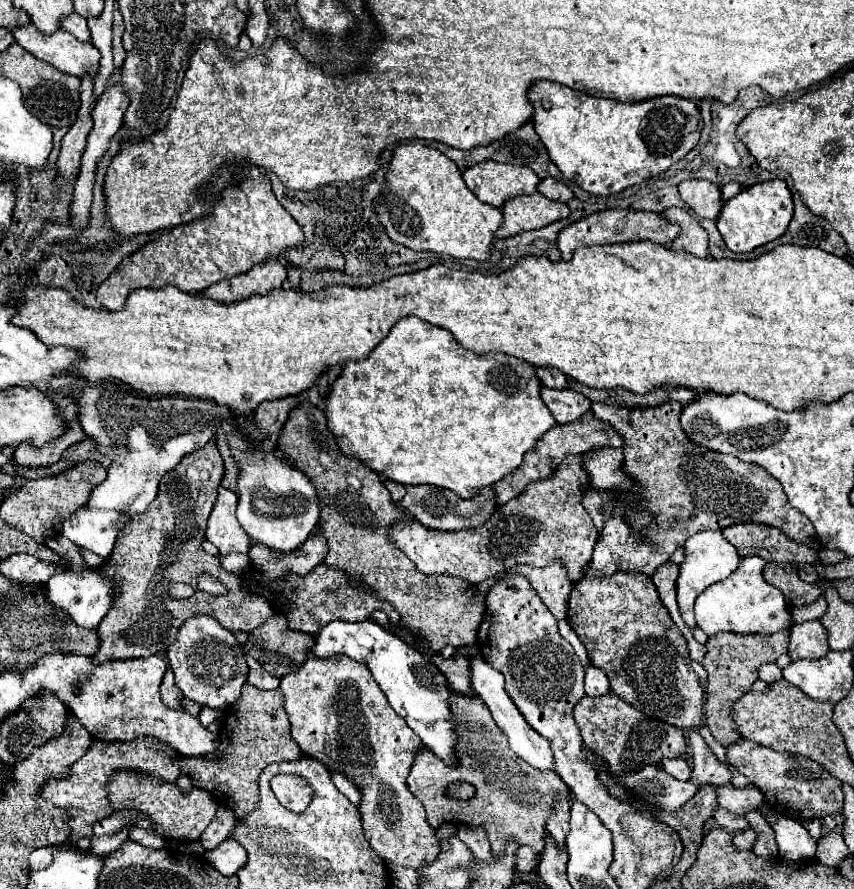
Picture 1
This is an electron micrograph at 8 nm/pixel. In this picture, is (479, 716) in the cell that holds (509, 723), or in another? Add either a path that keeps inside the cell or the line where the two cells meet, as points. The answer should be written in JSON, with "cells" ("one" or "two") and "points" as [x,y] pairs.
{"cells":"two","points":[[475,696],[482,698],[485,706],[490,710],[496,725],[506,735],[510,749],[518,757],[521,757],[526,763],[529,763],[538,770]]}

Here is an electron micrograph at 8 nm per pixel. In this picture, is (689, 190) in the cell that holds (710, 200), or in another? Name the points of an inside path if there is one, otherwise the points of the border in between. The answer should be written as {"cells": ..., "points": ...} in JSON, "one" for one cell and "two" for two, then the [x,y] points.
{"cells":"one","points":[[691,202]]}

